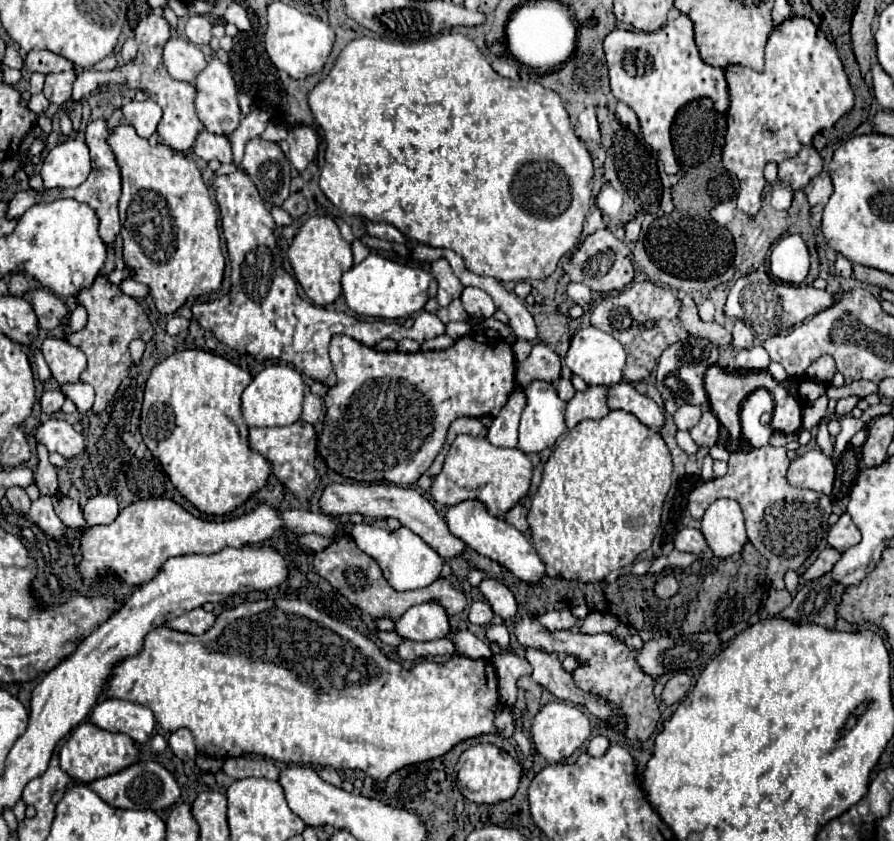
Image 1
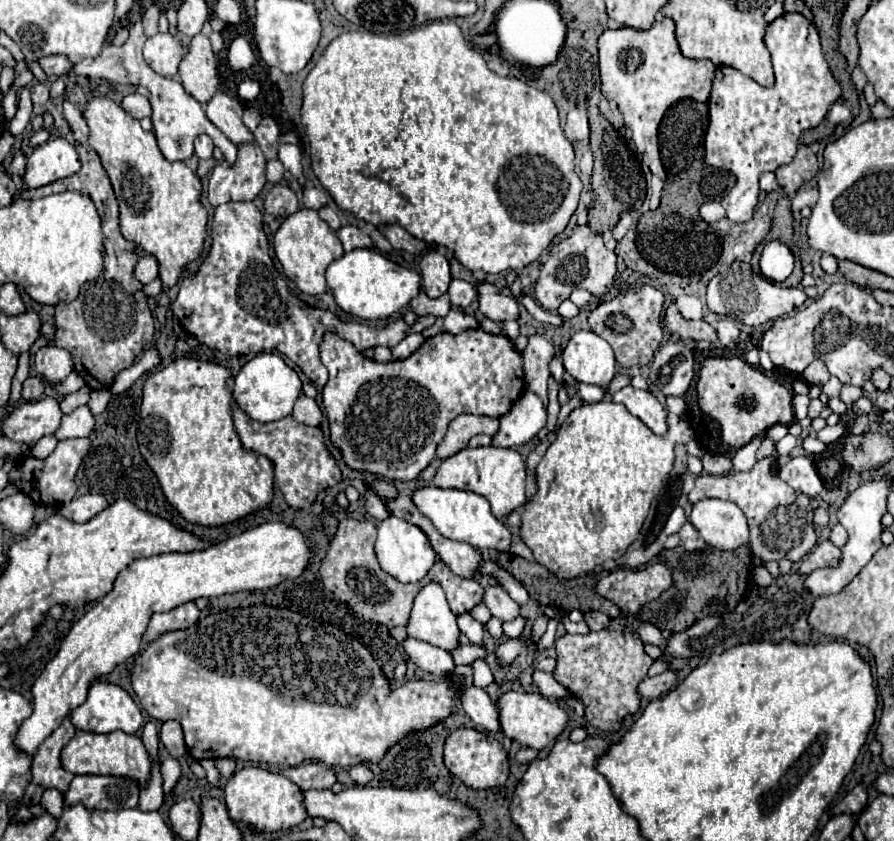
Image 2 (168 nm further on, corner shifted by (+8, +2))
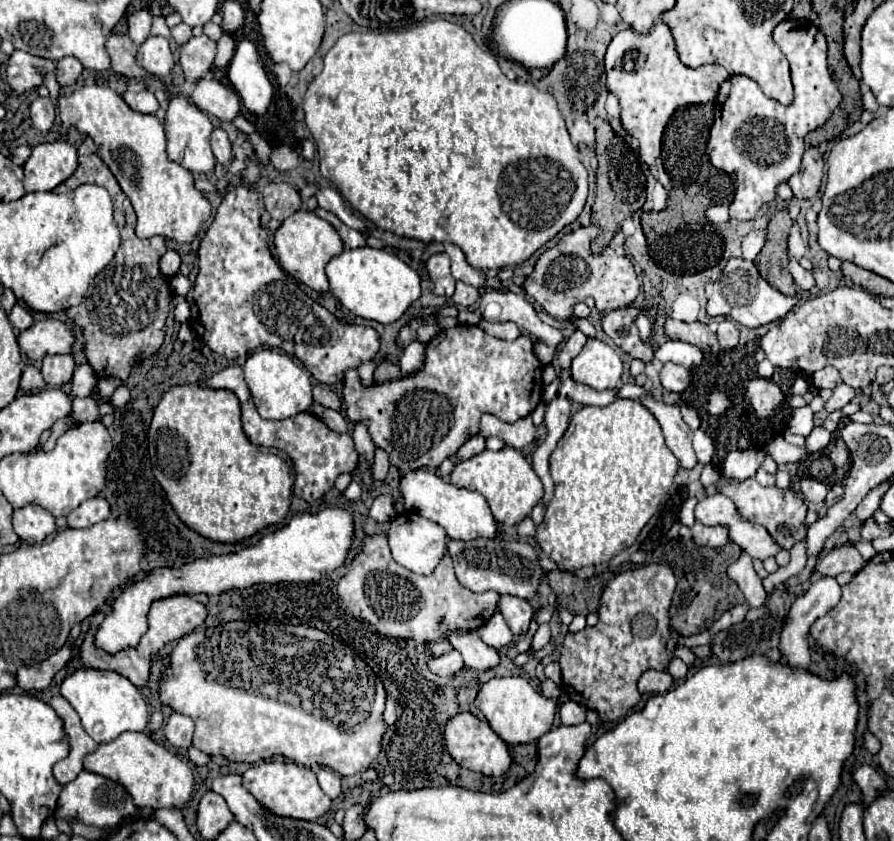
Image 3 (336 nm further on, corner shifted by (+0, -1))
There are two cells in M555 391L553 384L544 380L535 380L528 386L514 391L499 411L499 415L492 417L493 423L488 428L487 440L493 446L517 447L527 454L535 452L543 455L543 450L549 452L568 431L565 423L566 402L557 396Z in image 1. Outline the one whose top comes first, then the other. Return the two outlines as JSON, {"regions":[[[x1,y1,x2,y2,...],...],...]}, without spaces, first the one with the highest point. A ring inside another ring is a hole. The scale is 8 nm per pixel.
{"regions":[[[535,380,528,386,522,387,522,391,526,404,520,418,516,447,527,454,535,452,543,455,545,454,543,450,549,452,568,431,565,423,566,402,557,396,553,384,544,380]],[[522,389,516,390,509,396,499,415,492,417,493,423,488,428,486,438,493,446,502,448,518,446,518,428,525,404]]]}

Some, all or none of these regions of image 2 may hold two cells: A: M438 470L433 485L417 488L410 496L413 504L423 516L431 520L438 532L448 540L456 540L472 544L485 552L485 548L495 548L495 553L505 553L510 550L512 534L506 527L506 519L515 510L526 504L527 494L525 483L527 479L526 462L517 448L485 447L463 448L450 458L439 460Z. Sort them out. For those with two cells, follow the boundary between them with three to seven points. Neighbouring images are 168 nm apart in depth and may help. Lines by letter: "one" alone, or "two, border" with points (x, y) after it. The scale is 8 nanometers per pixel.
A: two, border (433, 485), (445, 488), (468, 489), (482, 495), (488, 501), (490, 511), (504, 523)

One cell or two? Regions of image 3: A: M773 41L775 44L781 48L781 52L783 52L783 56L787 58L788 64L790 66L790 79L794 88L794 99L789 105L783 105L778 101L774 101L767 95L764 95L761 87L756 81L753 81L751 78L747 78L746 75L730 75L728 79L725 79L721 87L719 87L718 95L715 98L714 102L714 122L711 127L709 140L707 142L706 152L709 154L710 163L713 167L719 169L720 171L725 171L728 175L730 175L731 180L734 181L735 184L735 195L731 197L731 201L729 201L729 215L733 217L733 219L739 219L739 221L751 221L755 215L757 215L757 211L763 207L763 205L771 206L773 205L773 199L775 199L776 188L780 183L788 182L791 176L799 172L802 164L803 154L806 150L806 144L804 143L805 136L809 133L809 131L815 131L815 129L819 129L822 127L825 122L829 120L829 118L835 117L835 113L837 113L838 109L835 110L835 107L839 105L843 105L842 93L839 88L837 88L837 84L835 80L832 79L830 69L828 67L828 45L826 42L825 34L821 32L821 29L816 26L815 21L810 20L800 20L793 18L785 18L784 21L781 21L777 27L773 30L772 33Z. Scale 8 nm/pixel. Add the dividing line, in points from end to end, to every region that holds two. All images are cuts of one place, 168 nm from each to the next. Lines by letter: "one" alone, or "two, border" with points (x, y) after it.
A: one

